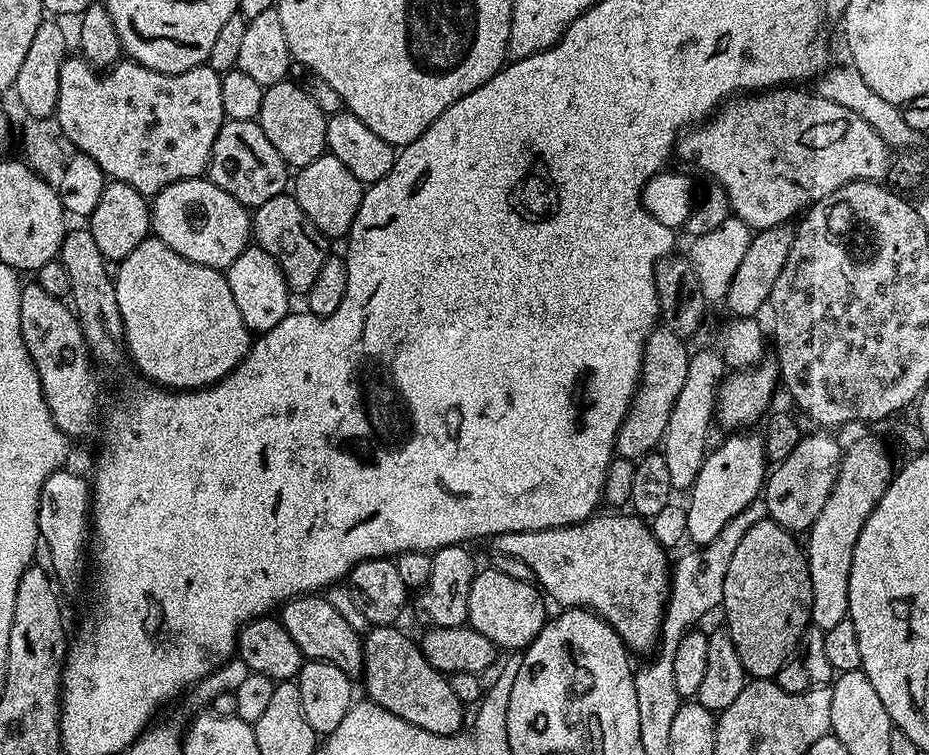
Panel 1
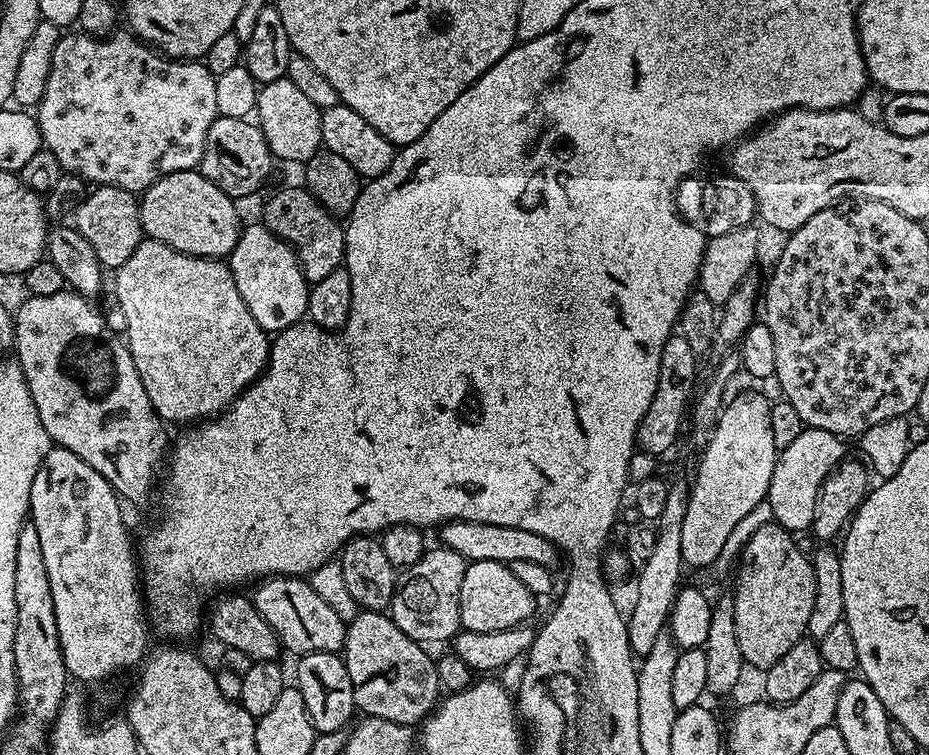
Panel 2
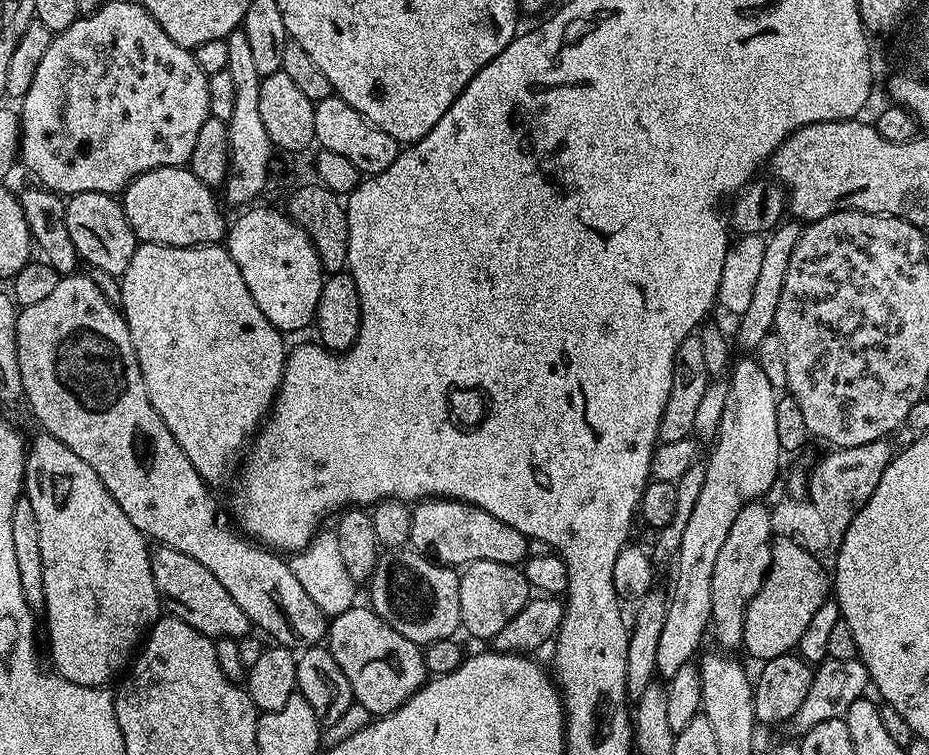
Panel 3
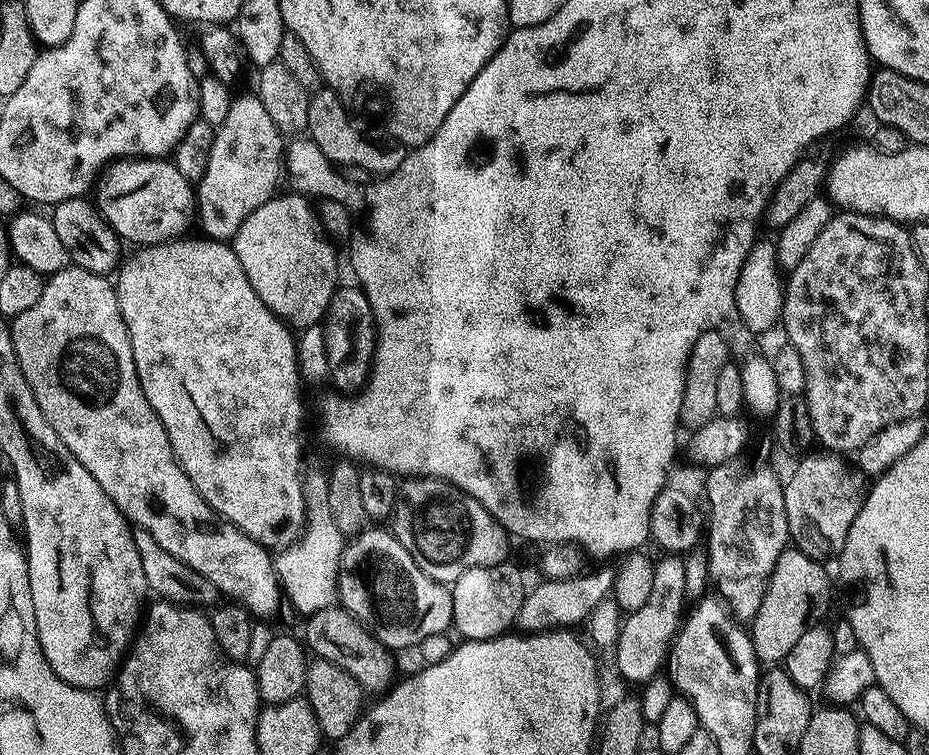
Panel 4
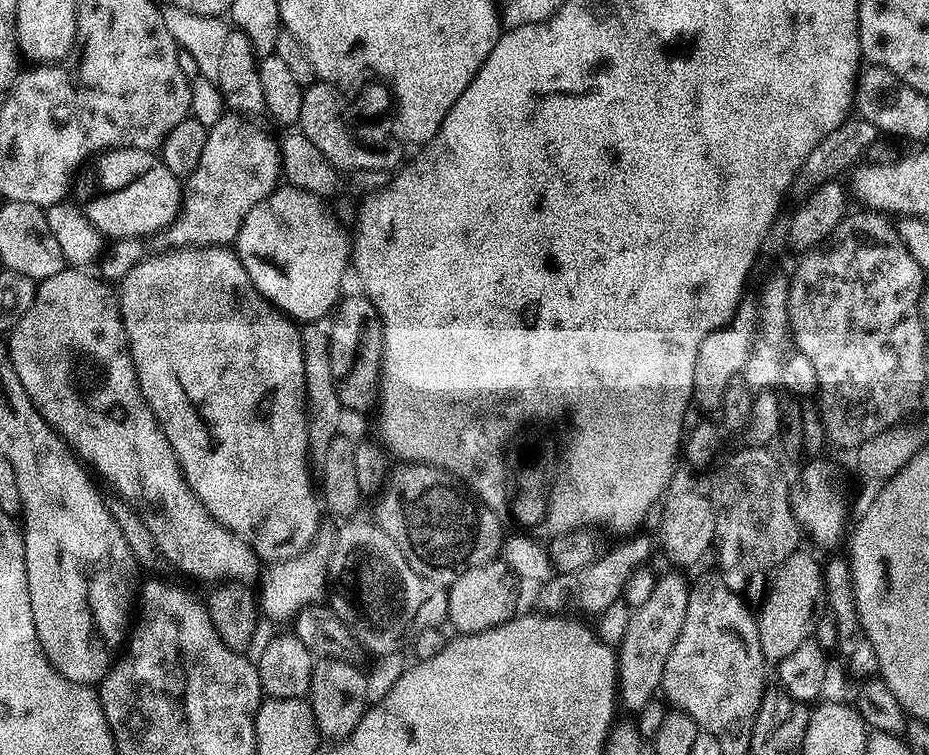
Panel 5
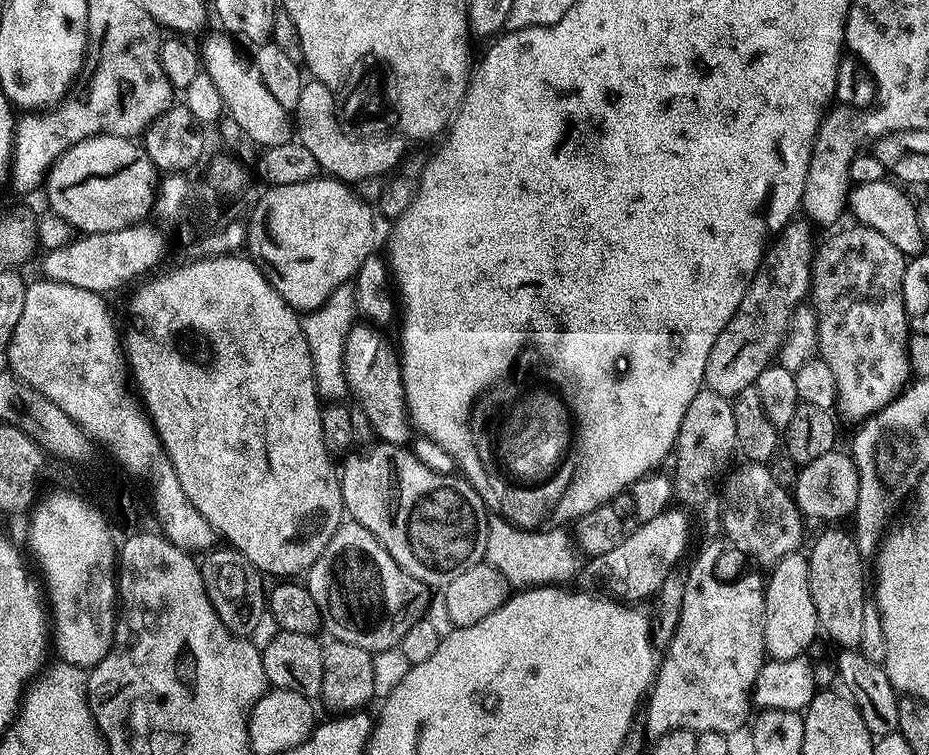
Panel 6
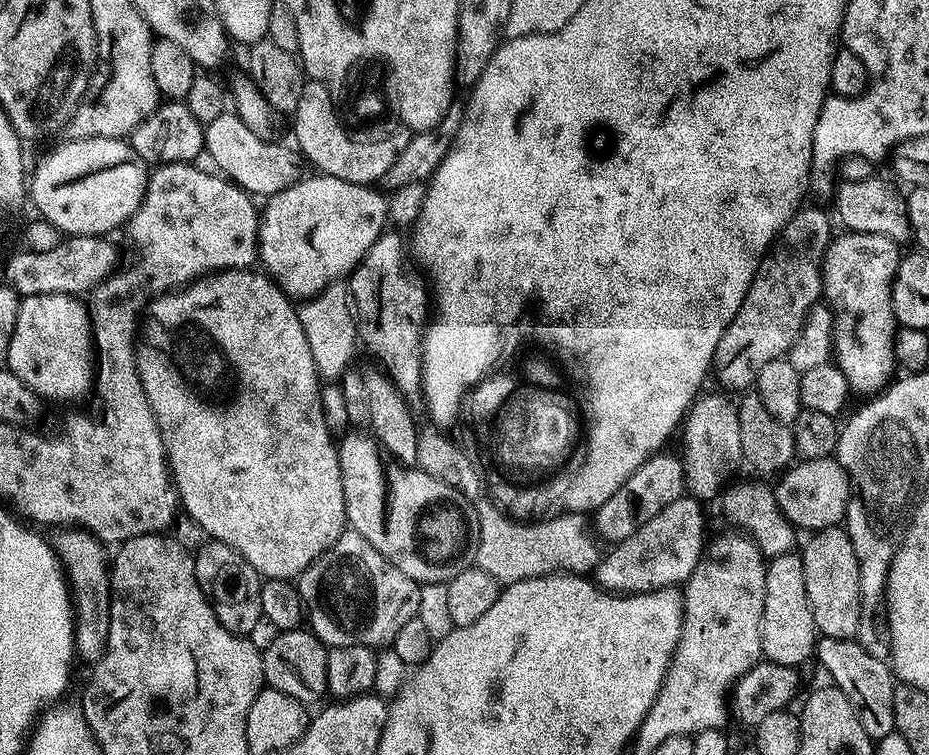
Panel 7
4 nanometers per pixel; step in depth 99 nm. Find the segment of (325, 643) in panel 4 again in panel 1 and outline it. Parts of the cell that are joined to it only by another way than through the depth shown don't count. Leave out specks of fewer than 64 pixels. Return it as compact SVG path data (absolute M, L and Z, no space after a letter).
M372 626L363 637L363 695L390 710L390 714L398 714L398 718L406 718L406 722L414 722L414 726L430 730L430 734L455 736L466 724L465 705L454 698L448 676L426 662L419 643L398 629L396 626Z

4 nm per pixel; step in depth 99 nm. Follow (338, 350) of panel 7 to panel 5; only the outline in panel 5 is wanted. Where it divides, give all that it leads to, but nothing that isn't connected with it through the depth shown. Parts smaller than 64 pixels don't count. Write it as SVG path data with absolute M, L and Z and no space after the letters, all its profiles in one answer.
M325 318L322 320L313 320L303 325L300 333L300 341L302 342L302 354L304 355L304 397L305 408L308 412L307 424L307 442L309 461L313 465L320 465L326 462L327 447L336 436L349 435L354 442L363 439L367 420L361 413L353 413L345 407L341 402L339 387L336 385L338 376L337 373L332 373L334 362L330 358L330 334L332 333L331 319Z

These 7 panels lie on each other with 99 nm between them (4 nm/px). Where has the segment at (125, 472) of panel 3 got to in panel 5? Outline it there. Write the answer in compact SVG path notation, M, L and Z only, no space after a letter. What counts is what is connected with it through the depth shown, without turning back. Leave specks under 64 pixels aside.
M68 266L54 277L39 281L36 285L36 297L30 306L30 310L26 310L26 314L22 314L18 326L14 326L11 332L7 333L8 359L12 361L14 370L18 374L18 382L22 382L26 394L34 402L34 406L44 415L44 421L51 424L85 461L87 461L86 459L92 460L93 466L98 468L101 474L106 476L109 482L116 487L113 488L115 493L131 506L133 512L138 513L142 518L142 522L146 522L146 526L156 543L159 555L161 552L174 567L181 568L186 575L197 576L200 580L220 582L225 578L229 578L241 582L252 582L252 579L256 576L256 571L258 571L257 576L261 571L261 561L256 559L252 545L246 543L242 537L233 534L226 526L219 524L210 514L210 510L206 510L206 506L202 506L202 502L193 494L191 486L186 482L184 472L180 469L180 463L176 461L176 455L172 452L166 434L160 429L160 424L156 421L156 415L150 410L150 406L140 389L140 383L136 377L136 367L132 361L132 355L128 352L128 335L124 329L124 320L120 316L120 305L117 297L114 295L113 289L112 292L108 289L111 287L103 279L97 278L95 275L93 275L94 277L87 276L84 272L87 271Z

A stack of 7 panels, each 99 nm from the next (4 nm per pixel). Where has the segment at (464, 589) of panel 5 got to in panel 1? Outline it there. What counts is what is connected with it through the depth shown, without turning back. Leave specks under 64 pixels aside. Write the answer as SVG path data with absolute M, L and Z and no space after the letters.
M488 566L485 572L484 569L477 571L472 580L468 624L478 630L478 634L490 638L497 649L523 650L534 642L549 619L544 604L545 597L535 583L518 582L518 578L510 578L510 574L502 574L495 566Z

